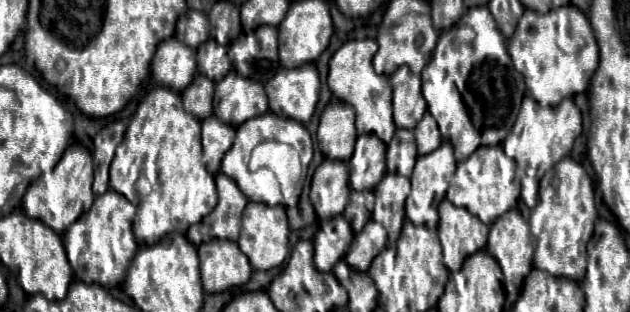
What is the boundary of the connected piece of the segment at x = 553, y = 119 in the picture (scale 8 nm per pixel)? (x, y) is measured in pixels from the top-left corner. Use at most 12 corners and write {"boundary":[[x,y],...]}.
{"boundary":[[572,99],[524,123],[514,159],[522,201],[572,151],[582,115]]}

